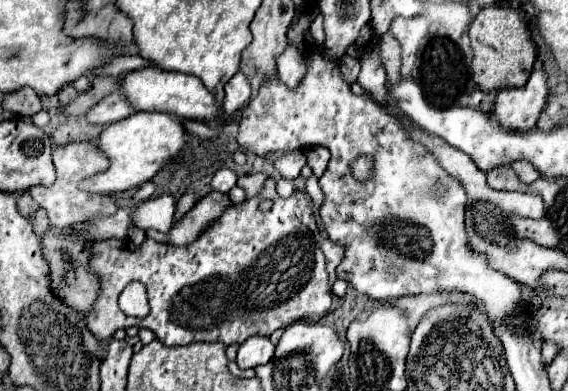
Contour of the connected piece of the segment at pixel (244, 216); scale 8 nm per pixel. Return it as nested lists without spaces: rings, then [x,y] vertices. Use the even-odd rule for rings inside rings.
[[[268,178],[264,190],[258,196],[228,206],[224,214],[218,220],[214,220],[188,246],[170,246],[146,238],[142,246],[134,248],[131,242],[118,242],[118,239],[110,238],[94,242],[92,250],[92,270],[100,274],[102,288],[98,300],[94,302],[92,316],[86,318],[86,326],[90,328],[90,332],[98,340],[108,340],[114,336],[118,328],[138,326],[152,330],[156,338],[166,346],[186,346],[192,342],[222,342],[230,346],[242,344],[246,338],[254,334],[270,336],[274,330],[286,328],[290,322],[298,318],[318,322],[332,308],[334,296],[330,284],[332,288],[338,280],[336,268],[344,255],[341,245],[334,244],[320,234],[310,196],[306,192],[294,192],[290,198],[280,198],[276,194],[272,178]],[[262,200],[274,202],[270,212],[258,210],[258,204]],[[134,280],[142,282],[148,294],[150,314],[146,318],[130,318],[116,304],[122,288]]]

